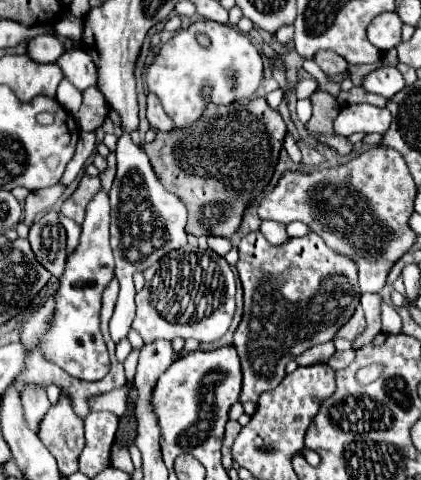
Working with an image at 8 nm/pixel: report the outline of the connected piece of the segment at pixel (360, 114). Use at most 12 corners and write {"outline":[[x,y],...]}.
{"outline":[[347,104],[335,118],[341,136],[385,134],[387,108]]}

